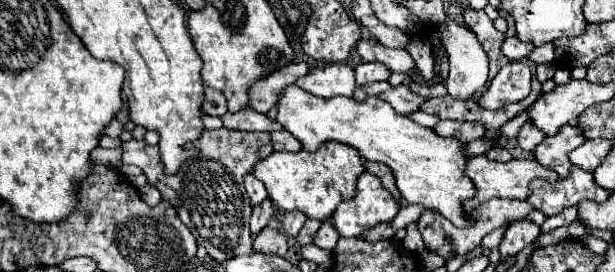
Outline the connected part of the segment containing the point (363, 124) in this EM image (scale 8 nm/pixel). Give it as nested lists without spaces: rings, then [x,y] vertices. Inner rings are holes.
[[[289,85],[281,91],[277,101],[277,123],[301,141],[307,151],[315,151],[327,141],[355,147],[363,159],[385,163],[393,171],[395,185],[407,203],[435,209],[453,225],[469,225],[463,201],[473,197],[475,189],[463,173],[467,161],[463,143],[453,141],[453,137],[437,137],[433,129],[393,113],[393,109],[377,97],[367,97],[365,101],[355,101],[351,97],[323,99],[297,85]]]

